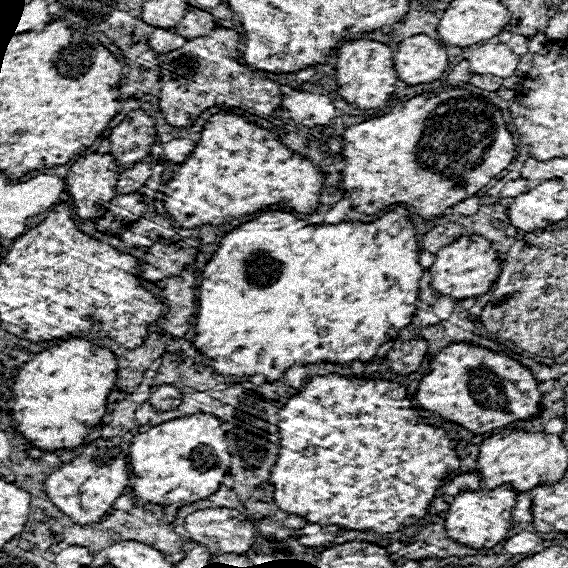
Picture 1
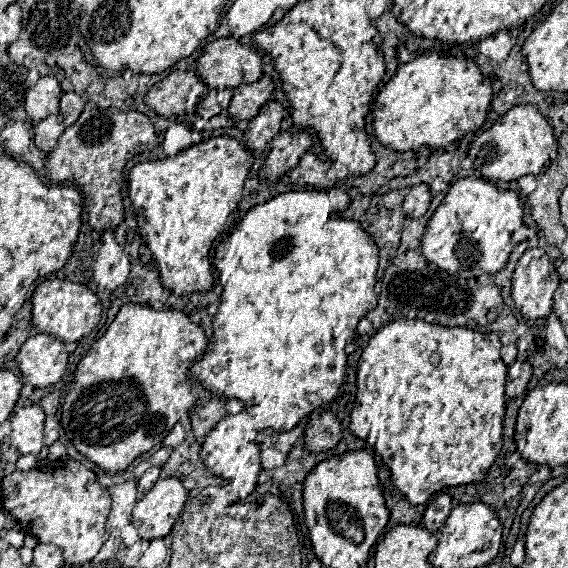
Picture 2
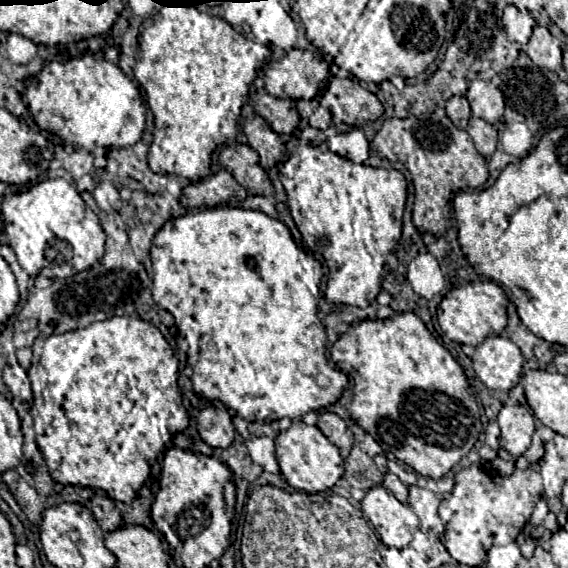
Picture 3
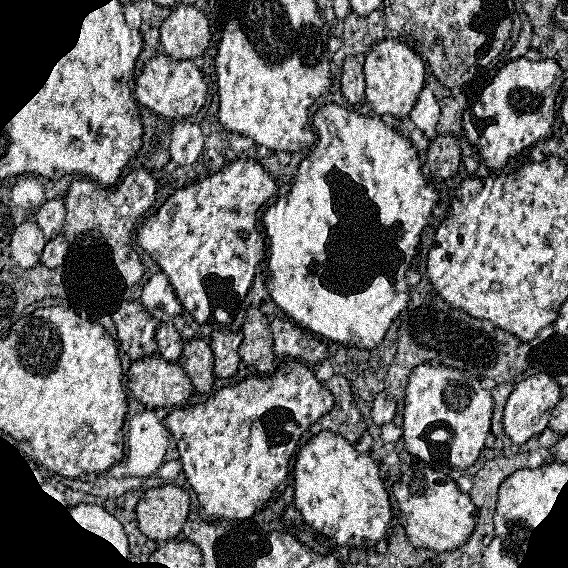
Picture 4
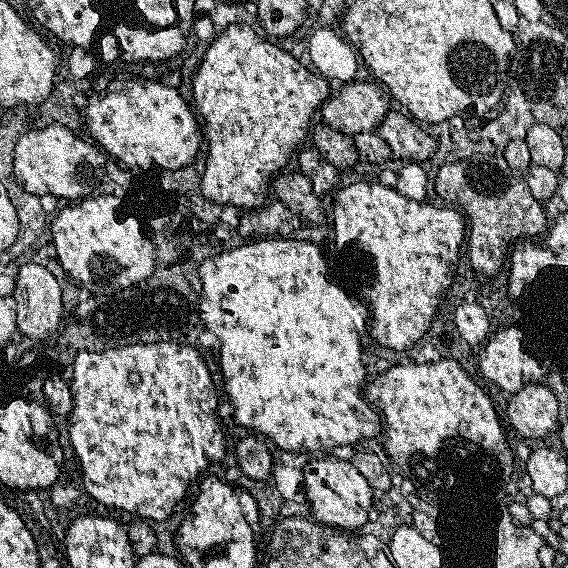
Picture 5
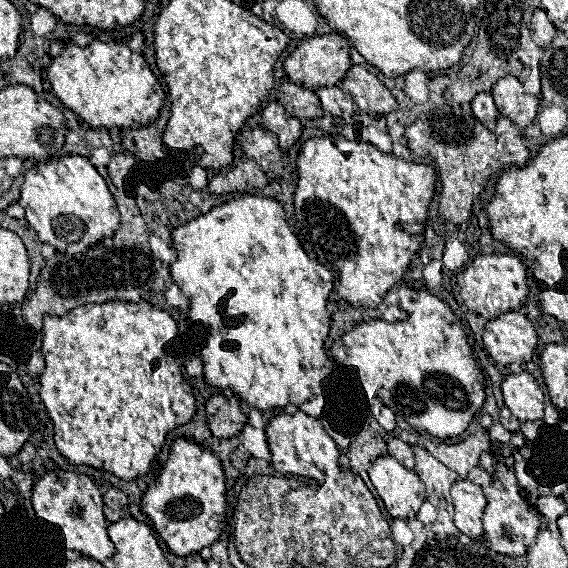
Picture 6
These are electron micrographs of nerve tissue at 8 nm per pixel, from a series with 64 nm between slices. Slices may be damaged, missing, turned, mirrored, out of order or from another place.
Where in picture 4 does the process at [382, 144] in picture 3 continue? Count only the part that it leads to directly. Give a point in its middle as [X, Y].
[98, 226]

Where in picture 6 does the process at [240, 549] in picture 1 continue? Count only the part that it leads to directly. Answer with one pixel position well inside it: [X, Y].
[5, 265]

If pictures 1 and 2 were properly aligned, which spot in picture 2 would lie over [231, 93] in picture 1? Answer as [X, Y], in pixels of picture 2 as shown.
[110, 182]

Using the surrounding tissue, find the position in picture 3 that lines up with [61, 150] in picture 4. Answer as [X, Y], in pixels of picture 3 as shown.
[519, 194]

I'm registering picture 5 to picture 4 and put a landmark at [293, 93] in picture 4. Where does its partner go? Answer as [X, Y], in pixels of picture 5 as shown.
[412, 423]

